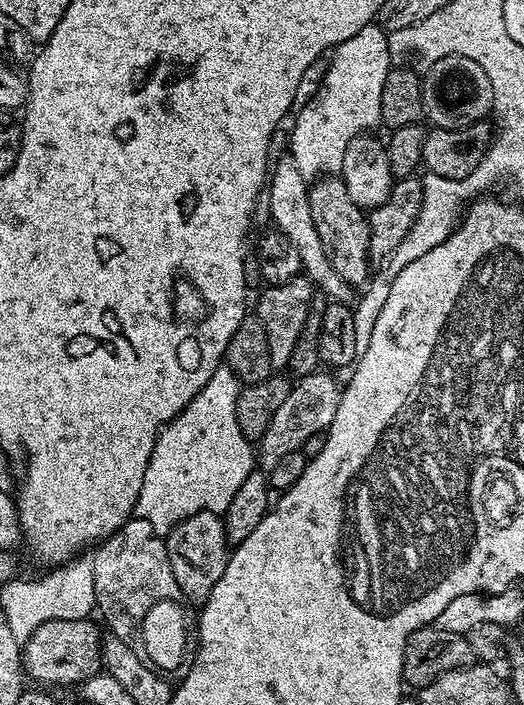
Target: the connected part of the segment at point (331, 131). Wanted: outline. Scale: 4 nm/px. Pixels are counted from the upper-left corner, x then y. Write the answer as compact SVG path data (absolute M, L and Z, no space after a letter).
M376 22L362 26L362 30L358 30L352 38L346 38L341 44L335 45L331 53L332 61L327 61L318 90L306 103L299 105L295 113L296 121L290 127L290 159L294 166L298 166L305 180L312 182L325 174L339 173L351 140L371 133L371 128L381 123L382 85L386 82L386 74L394 66L391 50L389 33Z

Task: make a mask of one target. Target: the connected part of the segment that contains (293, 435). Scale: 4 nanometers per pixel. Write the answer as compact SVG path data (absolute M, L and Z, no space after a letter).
M317 370L308 376L299 377L293 383L286 402L278 406L274 418L270 418L270 426L266 426L266 434L258 441L258 464L261 469L274 467L282 458L282 454L301 451L310 434L327 433L334 422L334 414L338 414L342 391L341 385L336 385L335 378L327 374L332 375L327 371Z

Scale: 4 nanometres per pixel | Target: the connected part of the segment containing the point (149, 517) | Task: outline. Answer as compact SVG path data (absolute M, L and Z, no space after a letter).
M227 366L216 368L214 374L210 374L210 382L202 386L202 390L170 424L161 428L146 466L146 478L142 478L142 490L138 494L135 511L135 515L150 522L156 532L168 533L178 522L190 518L190 514L224 513L234 499L234 494L238 494L238 486L242 486L242 482L246 482L254 470L253 445L240 433L238 426L236 403L241 387L239 378Z

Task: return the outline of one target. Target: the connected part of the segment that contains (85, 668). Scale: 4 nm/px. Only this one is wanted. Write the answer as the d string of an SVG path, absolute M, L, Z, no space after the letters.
M85 618L82 620L51 620L50 622L42 622L42 626L38 626L34 630L34 634L28 636L24 642L23 667L30 675L38 680L41 680L41 685L52 686L48 684L75 684L79 685L87 678L95 676L101 671L102 661L100 659L100 645L102 643L102 632L92 625L91 619Z

